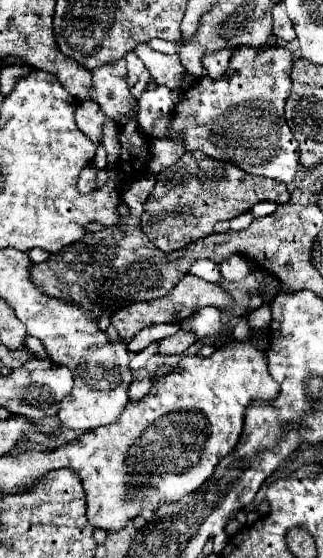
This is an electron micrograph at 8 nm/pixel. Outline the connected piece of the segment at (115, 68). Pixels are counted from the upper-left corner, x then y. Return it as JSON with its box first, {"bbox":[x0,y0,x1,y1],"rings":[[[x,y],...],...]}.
{"bbox":[90,61,136,125],"rings":[[[114,61],[92,69],[92,87],[90,99],[100,107],[100,111],[114,119],[116,125],[126,125],[128,117],[134,117],[136,99],[130,97],[126,83],[126,61]]]}

